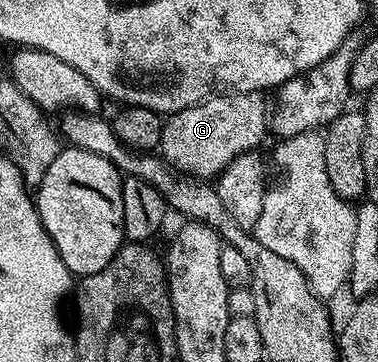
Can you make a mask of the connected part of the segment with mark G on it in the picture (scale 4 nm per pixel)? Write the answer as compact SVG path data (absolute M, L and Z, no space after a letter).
M220 93L206 102L170 115L163 123L161 157L168 166L184 176L214 180L242 154L260 149L263 137L269 134L269 106L262 93Z

